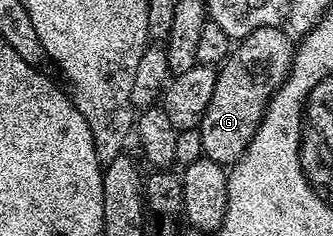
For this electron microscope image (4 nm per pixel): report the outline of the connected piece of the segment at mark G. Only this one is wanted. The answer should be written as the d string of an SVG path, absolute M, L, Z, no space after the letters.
M262 26L249 36L238 39L233 49L223 63L218 67L215 76L213 97L209 99L209 108L203 110L197 127L201 136L203 157L220 162L225 168L230 167L249 148L253 136L263 119L263 113L271 102L272 96L279 90L280 84L286 80L287 73L291 70L291 63L295 61L295 46L293 39L286 29L278 26Z

